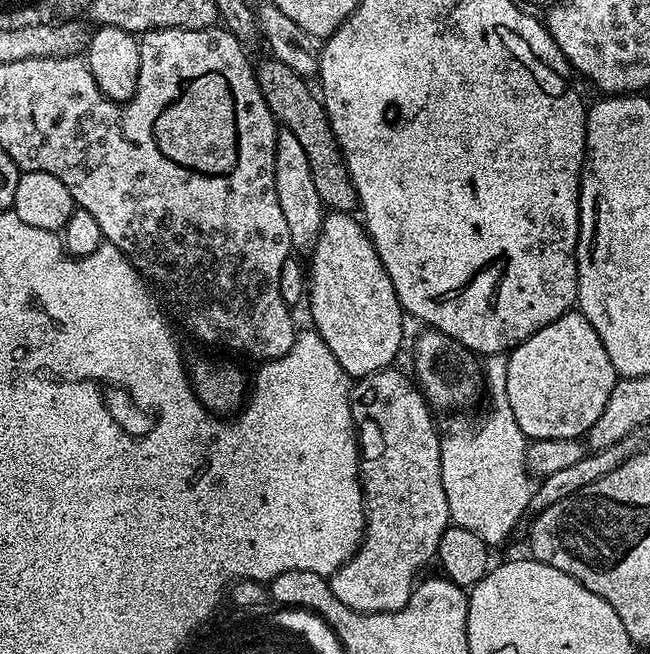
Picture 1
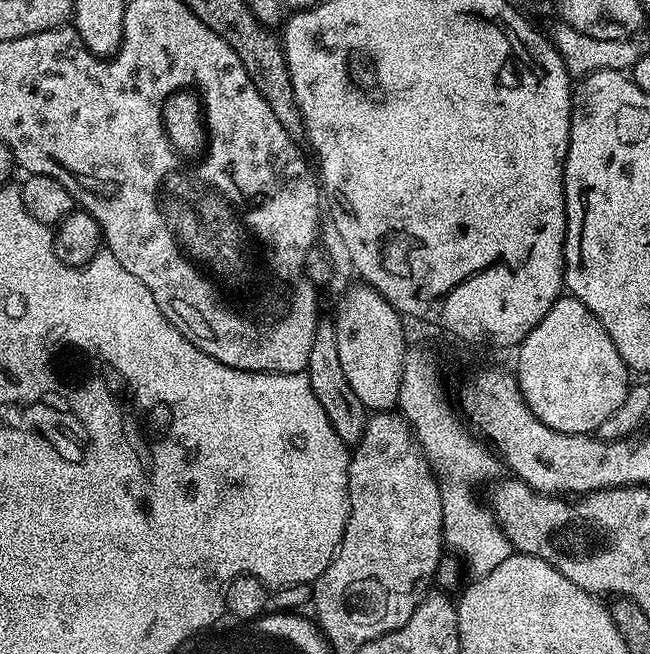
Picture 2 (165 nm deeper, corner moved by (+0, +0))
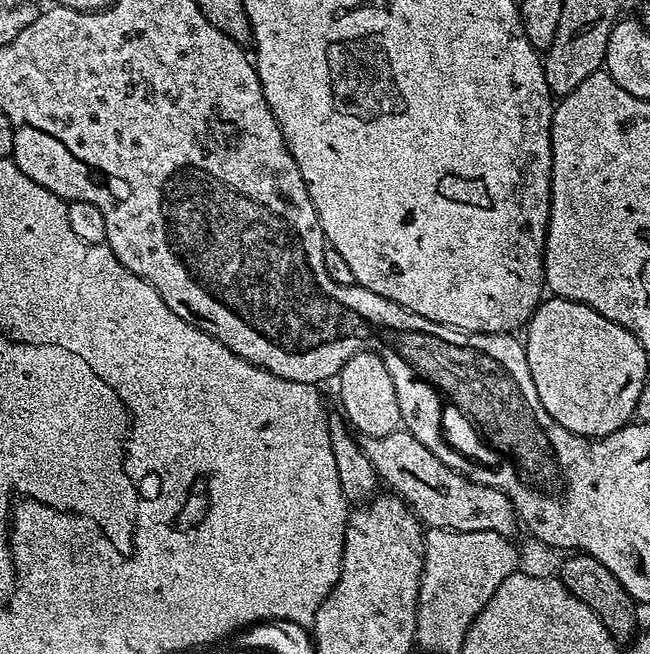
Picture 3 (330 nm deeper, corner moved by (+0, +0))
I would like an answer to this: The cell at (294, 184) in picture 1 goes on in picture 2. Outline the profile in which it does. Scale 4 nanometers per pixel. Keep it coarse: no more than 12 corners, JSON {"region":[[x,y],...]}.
{"region":[[321,319],[306,375],[338,438],[355,446],[369,413],[346,382],[336,325]]}

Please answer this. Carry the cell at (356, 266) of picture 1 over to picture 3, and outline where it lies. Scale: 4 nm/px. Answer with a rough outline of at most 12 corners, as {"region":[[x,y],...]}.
{"region":[[379,354],[342,366],[343,415],[361,437],[401,427],[398,394]]}

